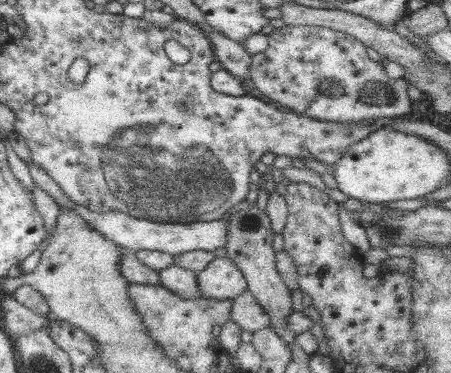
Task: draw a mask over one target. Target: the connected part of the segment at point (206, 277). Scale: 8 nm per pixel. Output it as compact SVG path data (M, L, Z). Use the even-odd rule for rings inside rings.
M228 257L215 258L208 267L197 273L202 296L226 300L240 296L246 289L242 272Z

